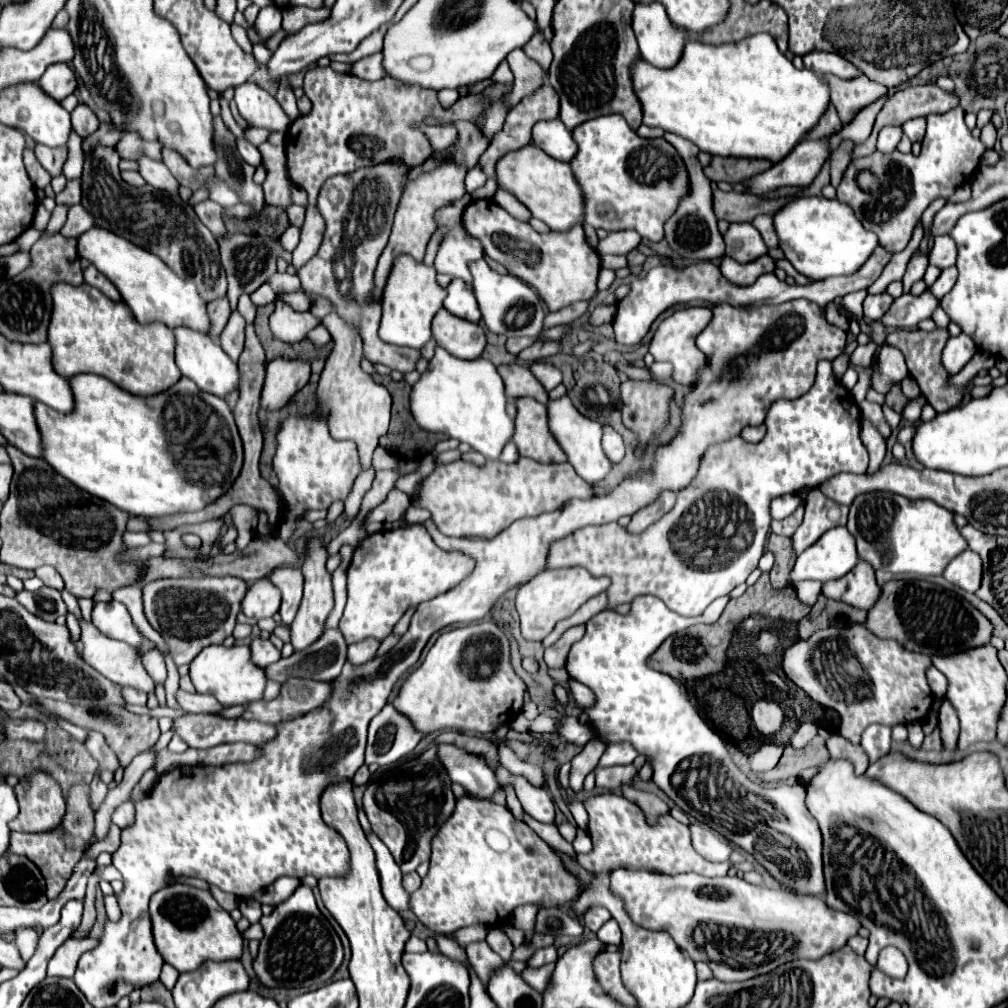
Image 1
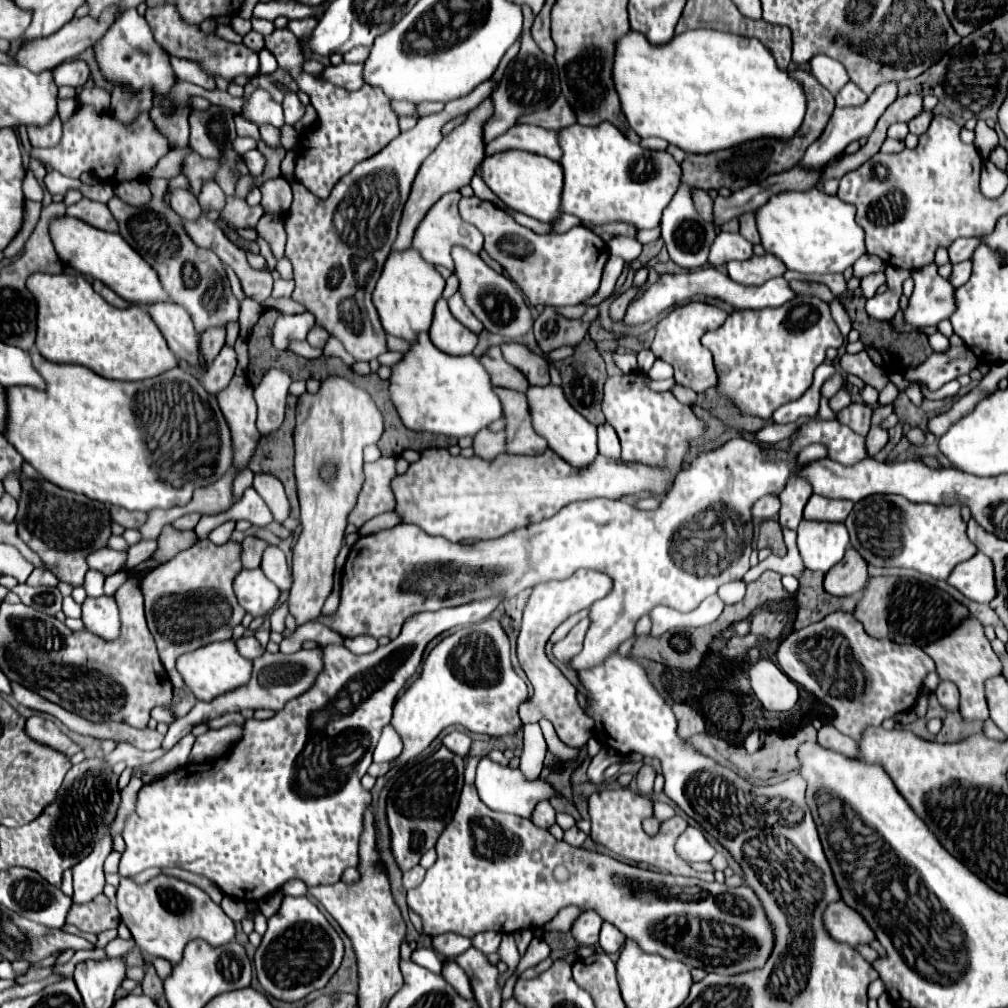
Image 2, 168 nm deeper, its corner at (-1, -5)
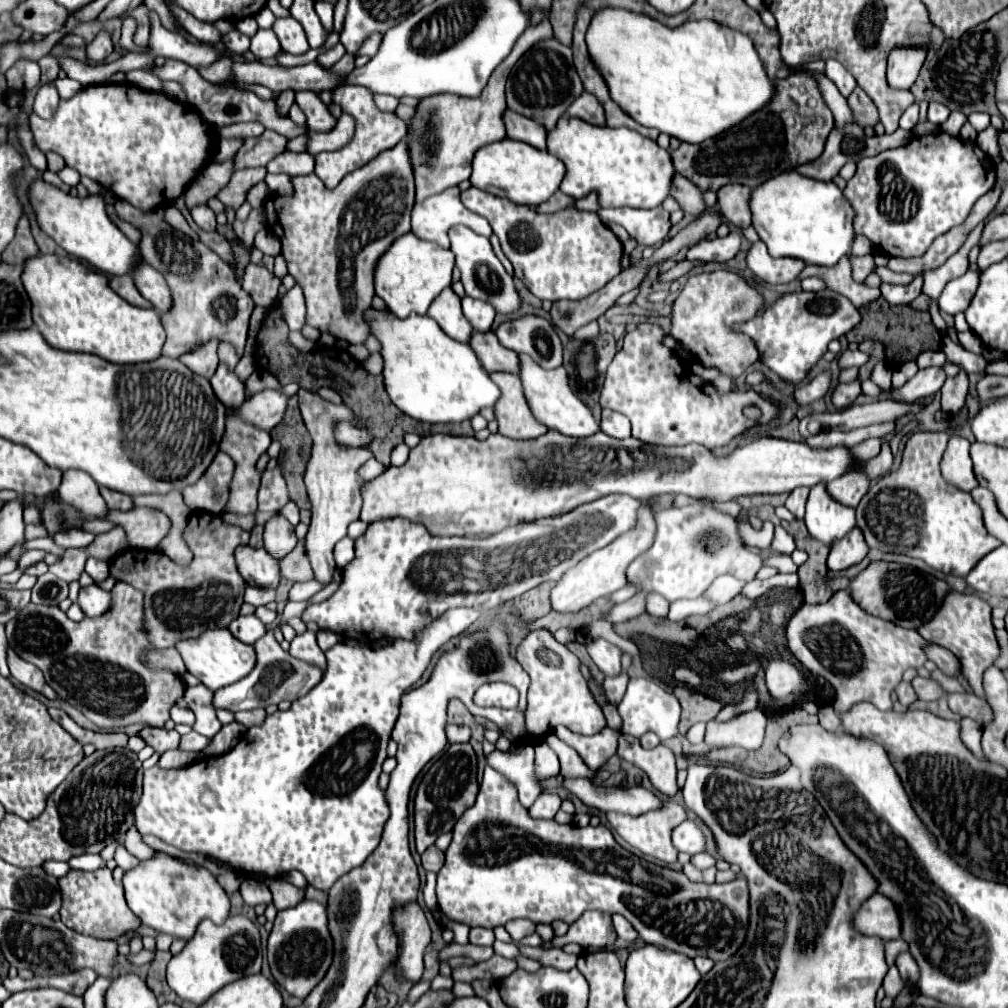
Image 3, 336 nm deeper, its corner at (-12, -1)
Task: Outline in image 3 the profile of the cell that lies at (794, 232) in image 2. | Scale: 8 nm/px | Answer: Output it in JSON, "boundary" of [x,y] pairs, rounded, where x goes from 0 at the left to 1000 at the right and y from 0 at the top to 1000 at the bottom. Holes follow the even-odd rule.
{"boundary":[[[776,172],[746,189],[746,225],[766,255],[788,255],[800,263],[825,265],[843,253],[849,229],[847,207],[829,182],[806,180],[792,172]]]}

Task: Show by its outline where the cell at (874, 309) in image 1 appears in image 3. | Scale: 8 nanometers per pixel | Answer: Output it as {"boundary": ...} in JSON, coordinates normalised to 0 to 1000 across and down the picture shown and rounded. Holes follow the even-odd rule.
{"boundary":[[[909,273],[909,277],[903,283],[881,283],[875,281],[873,289],[875,295],[883,301],[883,303],[897,303],[897,301],[905,301],[915,287],[915,273]]]}

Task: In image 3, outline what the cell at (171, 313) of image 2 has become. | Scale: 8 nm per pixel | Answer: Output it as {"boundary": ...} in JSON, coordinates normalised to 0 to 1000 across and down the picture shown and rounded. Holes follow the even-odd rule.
{"boundary":[[[139,261],[133,271],[131,277],[135,281],[135,285],[139,287],[139,291],[153,303],[153,307],[157,311],[167,311],[171,307],[171,289],[163,279],[161,271],[155,271],[155,267],[151,267],[145,261]]]}

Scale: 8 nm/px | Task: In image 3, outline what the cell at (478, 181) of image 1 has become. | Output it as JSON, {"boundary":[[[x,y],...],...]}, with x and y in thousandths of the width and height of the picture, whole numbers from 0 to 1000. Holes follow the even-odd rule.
{"boundary":[[[502,108],[500,112],[500,122],[502,122],[502,134],[510,140],[520,140],[532,148],[542,148],[542,138],[544,138],[544,128],[526,118],[526,116],[516,116],[514,112],[508,112]]]}

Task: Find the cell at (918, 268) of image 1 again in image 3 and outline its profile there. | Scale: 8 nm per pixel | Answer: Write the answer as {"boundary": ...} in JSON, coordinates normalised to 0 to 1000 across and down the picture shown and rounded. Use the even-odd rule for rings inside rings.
{"boundary":[[[933,130],[933,132],[925,132],[925,134],[919,134],[919,136],[913,136],[913,138],[907,136],[901,144],[897,144],[893,148],[881,148],[881,150],[869,154],[869,156],[855,158],[851,162],[849,174],[837,186],[837,193],[845,201],[845,205],[849,207],[849,231],[859,233],[873,249],[879,249],[883,255],[897,255],[897,257],[901,257],[901,255],[915,255],[929,235],[940,231],[944,225],[956,223],[958,217],[960,217],[960,213],[962,213],[962,209],[964,209],[964,205],[966,205],[966,201],[986,186],[986,178],[988,178],[988,174],[986,174],[986,160],[968,142],[960,142],[960,140],[956,140],[956,138],[948,136],[948,134]]]}

